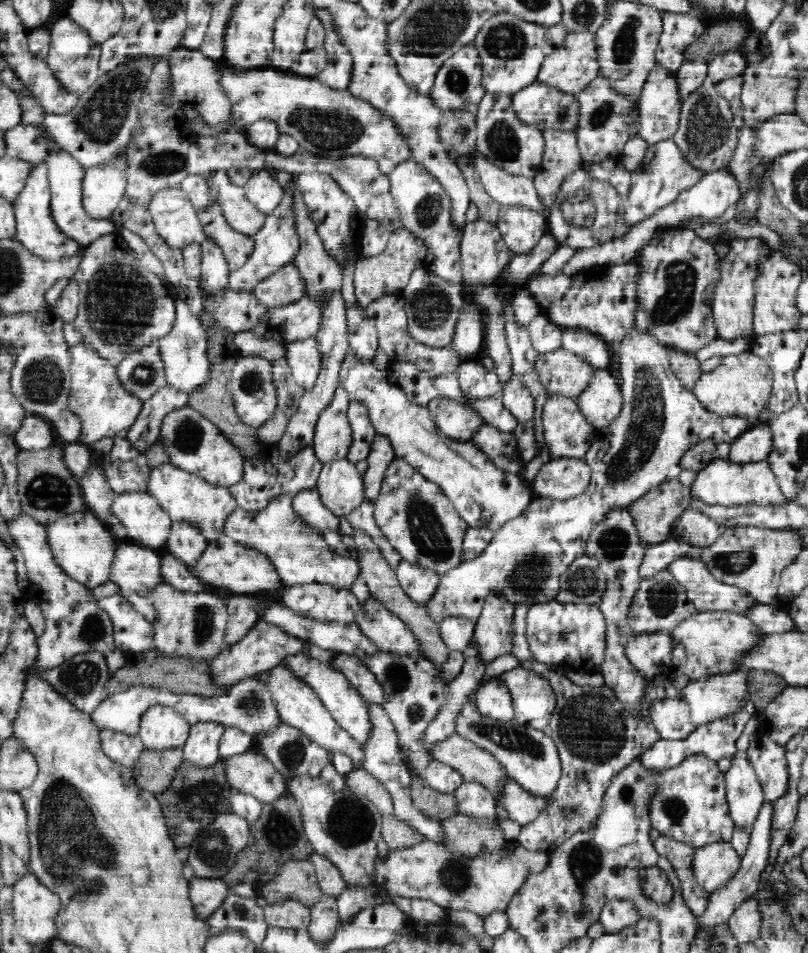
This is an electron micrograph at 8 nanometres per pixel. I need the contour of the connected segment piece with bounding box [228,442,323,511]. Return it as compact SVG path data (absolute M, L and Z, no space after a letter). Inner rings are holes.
M260 442L253 457L244 458L243 477L236 484L228 487L238 507L248 511L262 510L272 498L282 494L298 494L316 486L323 463L318 460L312 446L299 450L289 459L277 456L276 444Z

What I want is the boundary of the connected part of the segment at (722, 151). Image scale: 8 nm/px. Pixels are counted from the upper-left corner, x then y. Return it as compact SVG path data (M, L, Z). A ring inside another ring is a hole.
M707 81L707 84L698 89L683 102L678 128L672 139L684 158L705 176L710 172L729 168L729 162L738 144L739 128L733 121L728 101L716 93L715 82Z

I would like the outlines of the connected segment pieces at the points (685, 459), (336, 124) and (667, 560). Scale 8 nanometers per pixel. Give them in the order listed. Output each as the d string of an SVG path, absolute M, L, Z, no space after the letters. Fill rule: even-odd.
M703 441L695 445L690 450L684 452L684 456L680 459L678 468L681 470L692 470L692 472L700 472L708 466L710 460L719 458L724 460L729 455L729 447L732 443L713 441Z
M224 58L216 60L220 85L231 104L229 125L216 125L216 130L226 132L230 126L245 131L251 146L259 150L273 150L282 134L293 136L304 149L318 157L336 160L350 155L362 155L378 162L378 169L388 175L395 166L411 159L411 150L405 138L397 132L391 118L372 109L348 90L333 90L315 77L304 77L286 70L266 68L236 69Z
M670 538L652 545L645 552L639 575L642 580L651 578L662 570L666 570L671 562L682 557L695 557L690 541Z

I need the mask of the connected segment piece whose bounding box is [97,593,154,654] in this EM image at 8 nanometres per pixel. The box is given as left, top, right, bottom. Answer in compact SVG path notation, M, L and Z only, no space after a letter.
M119 593L97 600L100 609L109 614L113 622L115 646L129 653L152 650L153 628L133 604Z

